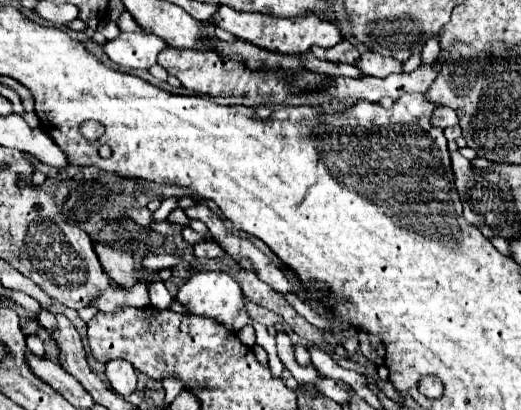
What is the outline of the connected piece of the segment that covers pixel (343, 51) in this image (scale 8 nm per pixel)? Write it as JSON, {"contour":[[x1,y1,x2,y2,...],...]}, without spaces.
{"contour":[[342,40,342,42,338,42,336,46,332,46,332,48,320,48,320,46,312,46,312,52,318,56,318,58,324,58,324,60,330,60,330,62,346,62,346,64,354,64,358,58,360,58,360,54,358,54,358,50,350,44,350,42,346,42,346,40]]}

